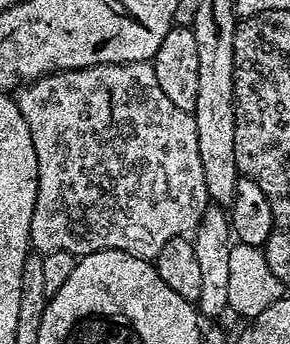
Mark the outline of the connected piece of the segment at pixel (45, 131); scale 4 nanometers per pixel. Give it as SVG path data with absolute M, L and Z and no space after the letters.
M150 62L106 63L76 71L53 71L40 79L30 80L19 93L17 102L21 117L25 117L29 137L33 137L33 149L37 149L37 201L33 205L31 222L31 247L36 252L68 251L73 256L82 257L94 251L128 251L131 255L154 257L165 241L173 241L173 237L182 235L190 236L197 229L209 200L205 173L201 173L201 153L197 150L195 117L192 112L177 109L177 105L165 97L161 85L157 85L157 73Z

